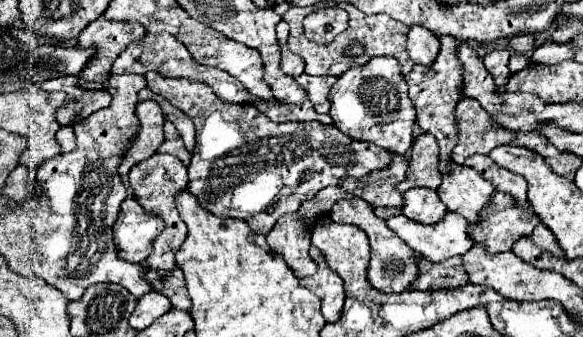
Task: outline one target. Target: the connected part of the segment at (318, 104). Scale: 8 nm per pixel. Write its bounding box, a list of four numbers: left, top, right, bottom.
[297,74,335,112]

